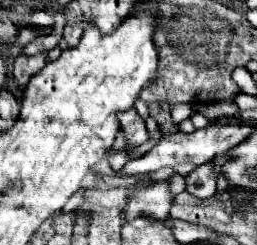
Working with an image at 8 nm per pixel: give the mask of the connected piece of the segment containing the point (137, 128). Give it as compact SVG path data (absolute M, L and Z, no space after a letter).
M136 109L118 113L118 123L120 123L120 131L124 133L124 139L126 139L126 149L136 149L148 141L146 125L144 125L142 117L136 113Z

